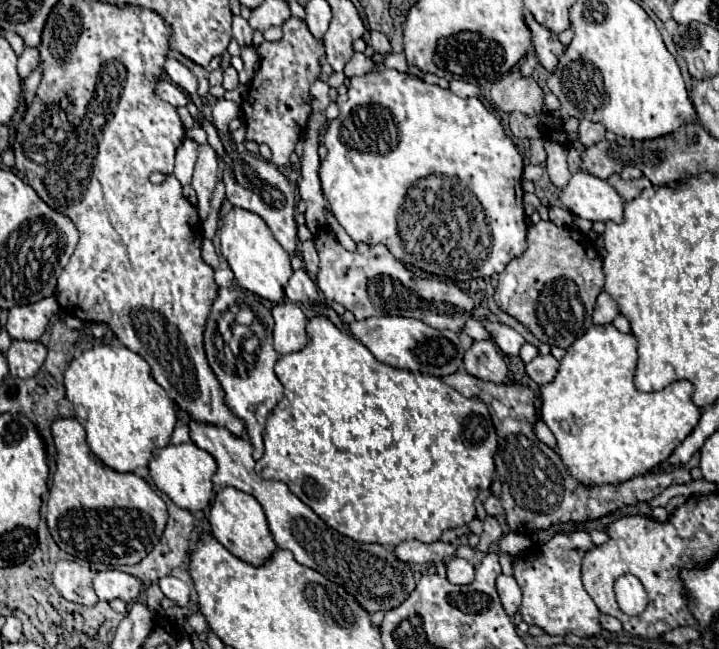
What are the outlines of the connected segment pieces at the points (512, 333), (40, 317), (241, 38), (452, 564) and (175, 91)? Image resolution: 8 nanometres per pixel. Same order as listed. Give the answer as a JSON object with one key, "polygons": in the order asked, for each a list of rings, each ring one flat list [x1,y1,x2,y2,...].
{"polygons":[[[496,320,488,322,486,328,492,332,494,342,496,342,496,346,498,346,502,352,506,352,508,356,518,356,520,352,518,349,522,347,525,340,516,330,512,330,512,328,496,322]],[[54,296,28,304,22,308,12,308,8,316,6,330,12,340,40,340,50,318,58,312,58,300]],[[234,16,232,22,232,36,240,46,252,46,252,28,242,16]],[[450,558,446,562,446,572,452,584,470,584,474,580,474,566,464,558]],[[164,80,162,84,158,84,158,94,160,94,166,102,170,102,172,106,188,106,188,104,190,104,188,94,184,94,182,88,178,88,176,84,172,84,172,82,168,82,168,80]]]}

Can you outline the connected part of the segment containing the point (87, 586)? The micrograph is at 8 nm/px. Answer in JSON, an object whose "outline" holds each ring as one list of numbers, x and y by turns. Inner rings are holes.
{"outline":[[58,562,52,572,52,580,58,594,70,602,84,606,94,606,98,602,98,596,92,588,94,572,88,566,78,562]]}

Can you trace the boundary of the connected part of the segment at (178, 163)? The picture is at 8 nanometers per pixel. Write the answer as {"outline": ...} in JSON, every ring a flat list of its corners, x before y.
{"outline":[[186,138,176,152,174,165,174,175,182,186,191,183,196,158,198,158,198,144]]}

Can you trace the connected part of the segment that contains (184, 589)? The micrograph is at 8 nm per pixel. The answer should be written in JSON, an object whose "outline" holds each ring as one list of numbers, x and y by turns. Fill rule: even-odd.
{"outline":[[164,576,160,580,160,586,162,586,164,596,168,596,170,600,174,600,178,606,188,606,192,590,188,588,188,584,184,580,174,578,174,576]]}

